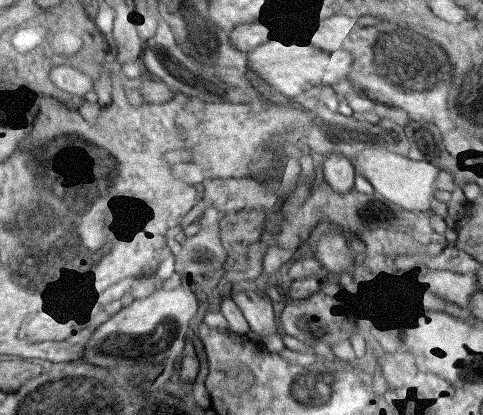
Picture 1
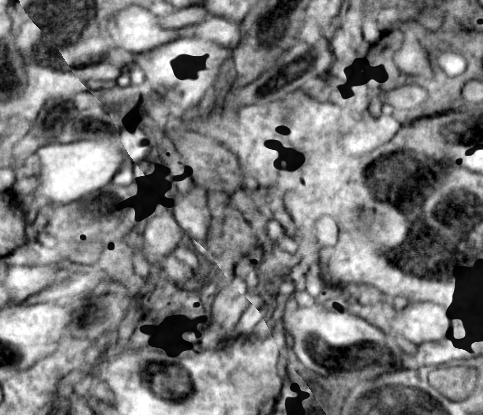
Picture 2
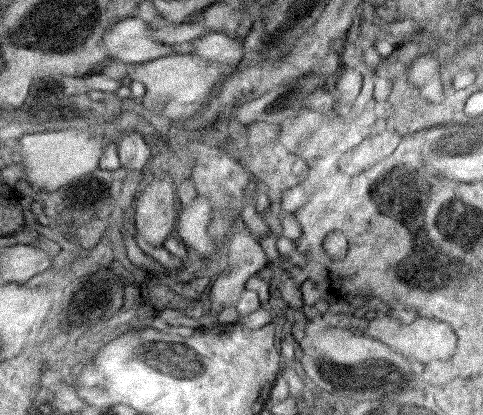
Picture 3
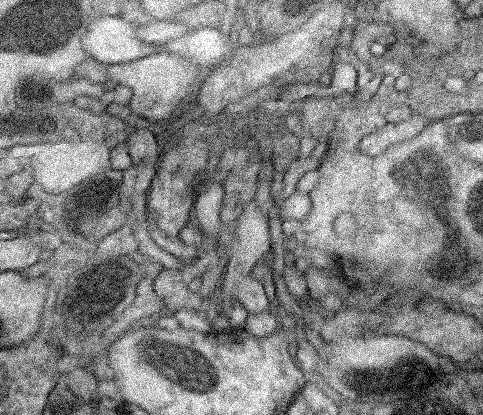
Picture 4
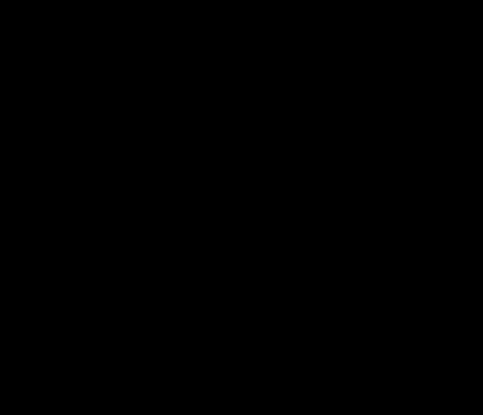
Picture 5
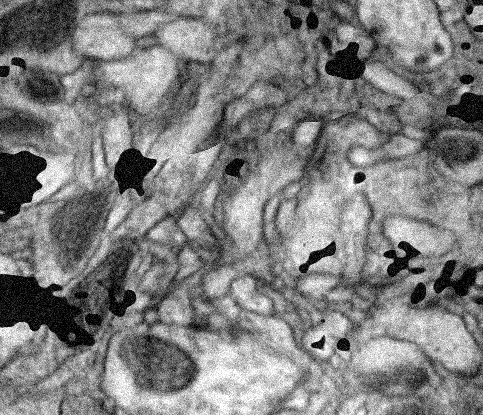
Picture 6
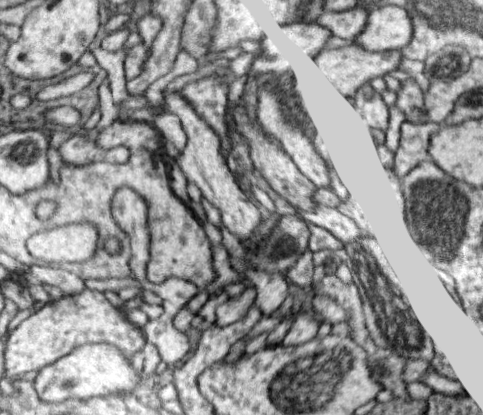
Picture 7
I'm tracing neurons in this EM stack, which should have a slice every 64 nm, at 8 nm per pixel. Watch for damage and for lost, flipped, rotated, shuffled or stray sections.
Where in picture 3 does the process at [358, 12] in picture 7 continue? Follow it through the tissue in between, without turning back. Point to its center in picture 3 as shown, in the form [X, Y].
[181, 34]

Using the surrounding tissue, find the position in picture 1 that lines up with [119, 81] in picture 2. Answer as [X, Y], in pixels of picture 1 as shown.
[350, 112]

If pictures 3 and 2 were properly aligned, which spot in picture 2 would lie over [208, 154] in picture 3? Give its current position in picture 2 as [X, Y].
[202, 143]

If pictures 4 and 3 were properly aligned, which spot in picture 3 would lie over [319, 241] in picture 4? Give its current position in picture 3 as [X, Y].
[312, 260]

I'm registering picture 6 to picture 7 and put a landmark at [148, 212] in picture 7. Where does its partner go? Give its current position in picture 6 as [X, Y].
[334, 214]

